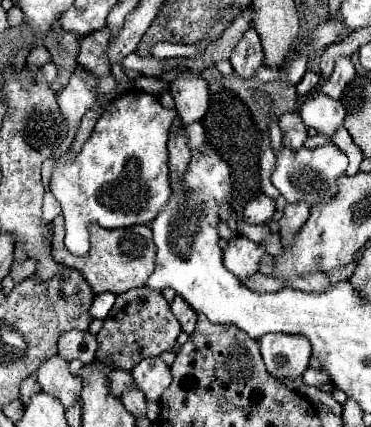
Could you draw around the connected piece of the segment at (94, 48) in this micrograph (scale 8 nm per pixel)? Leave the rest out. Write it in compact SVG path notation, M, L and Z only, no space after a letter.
M108 28L88 34L80 40L80 56L78 62L90 70L90 72L100 72L102 66L110 66L108 60L108 44L110 44L110 32Z

